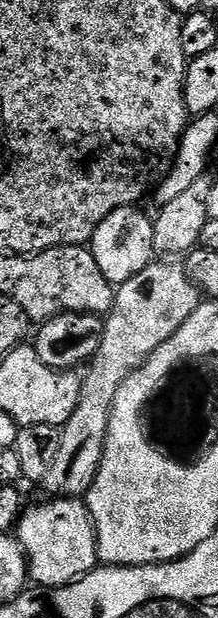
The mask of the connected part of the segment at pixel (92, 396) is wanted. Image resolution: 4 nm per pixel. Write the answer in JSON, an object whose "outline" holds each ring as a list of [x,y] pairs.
{"outline":[[[154,261],[141,273],[118,286],[114,307],[104,318],[101,347],[92,357],[86,370],[88,373],[84,376],[77,411],[73,411],[73,415],[69,415],[67,422],[61,426],[61,447],[57,450],[57,459],[53,459],[49,475],[45,475],[45,479],[41,482],[41,489],[47,492],[44,494],[79,499],[91,490],[103,458],[113,400],[120,390],[121,383],[133,371],[139,369],[157,347],[176,333],[177,328],[185,323],[185,319],[189,319],[199,304],[201,291],[189,280],[186,268],[175,261]]]}

